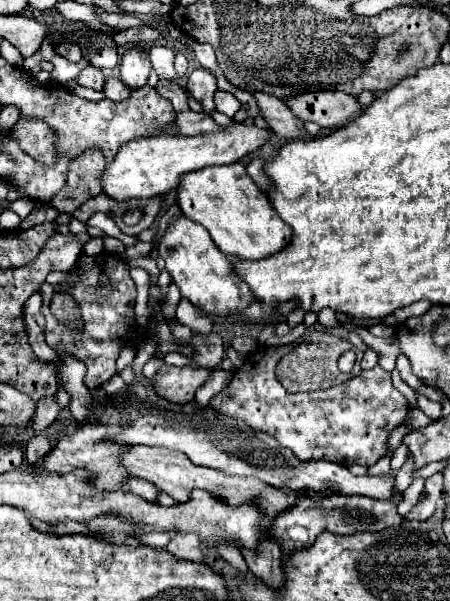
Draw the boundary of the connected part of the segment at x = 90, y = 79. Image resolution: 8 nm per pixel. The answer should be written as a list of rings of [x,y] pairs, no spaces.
[[[87,64],[75,78],[77,84],[81,86],[87,86],[87,88],[93,88],[93,90],[103,90],[103,84],[105,84],[105,76],[99,68]]]

